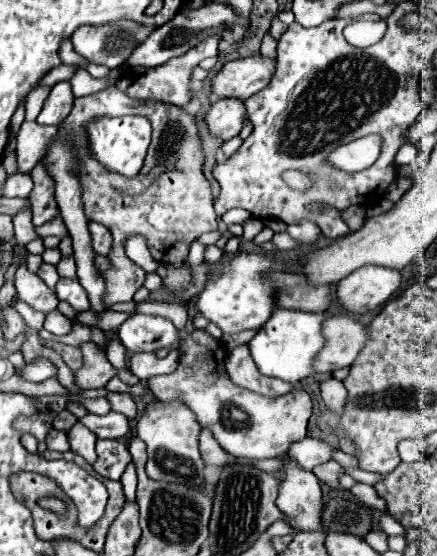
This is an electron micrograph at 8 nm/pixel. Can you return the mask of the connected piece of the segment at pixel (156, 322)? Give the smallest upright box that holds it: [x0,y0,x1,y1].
[118,314,178,352]

